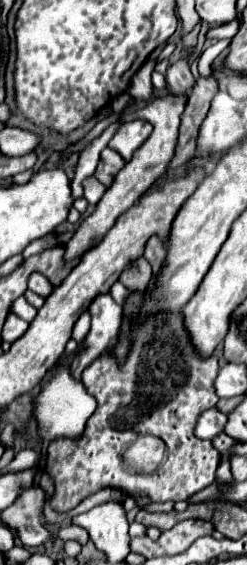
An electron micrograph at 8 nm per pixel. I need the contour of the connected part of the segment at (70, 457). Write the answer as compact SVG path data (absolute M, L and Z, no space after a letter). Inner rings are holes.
M170 312L148 314L144 320L138 320L130 326L130 336L134 336L134 346L130 348L130 354L126 354L126 362L118 362L118 358L110 354L112 348L108 348L82 372L82 382L86 390L98 402L98 408L90 416L84 434L78 440L54 440L48 446L46 470L54 478L54 486L56 486L50 504L58 512L72 510L86 496L106 486L120 488L126 494L146 494L154 502L168 502L168 500L176 502L176 500L188 500L192 494L200 492L214 482L216 466L220 462L220 452L212 446L212 442L198 440L194 436L194 426L198 422L198 416L204 410L214 408L218 402L218 396L212 386L218 374L218 358L214 354L210 358L202 358L192 348L190 334L184 328L182 314L170 314ZM140 434L158 436L166 444L166 460L160 464L158 470L150 474L136 474L122 466L122 454L126 446L132 444Z

